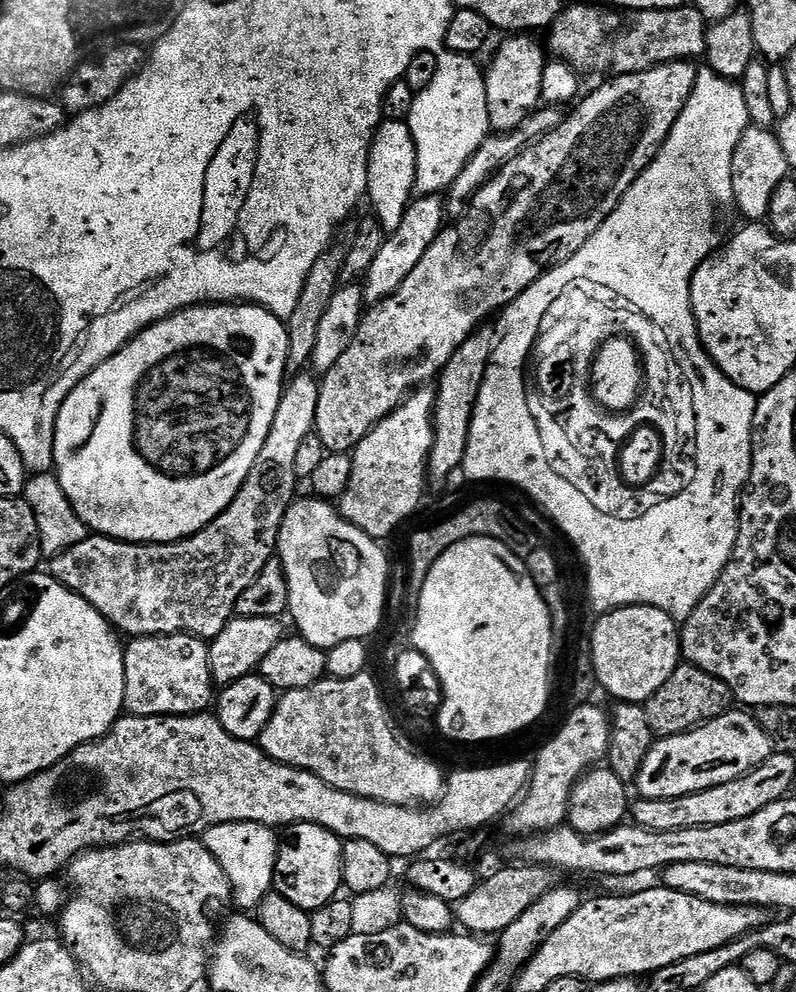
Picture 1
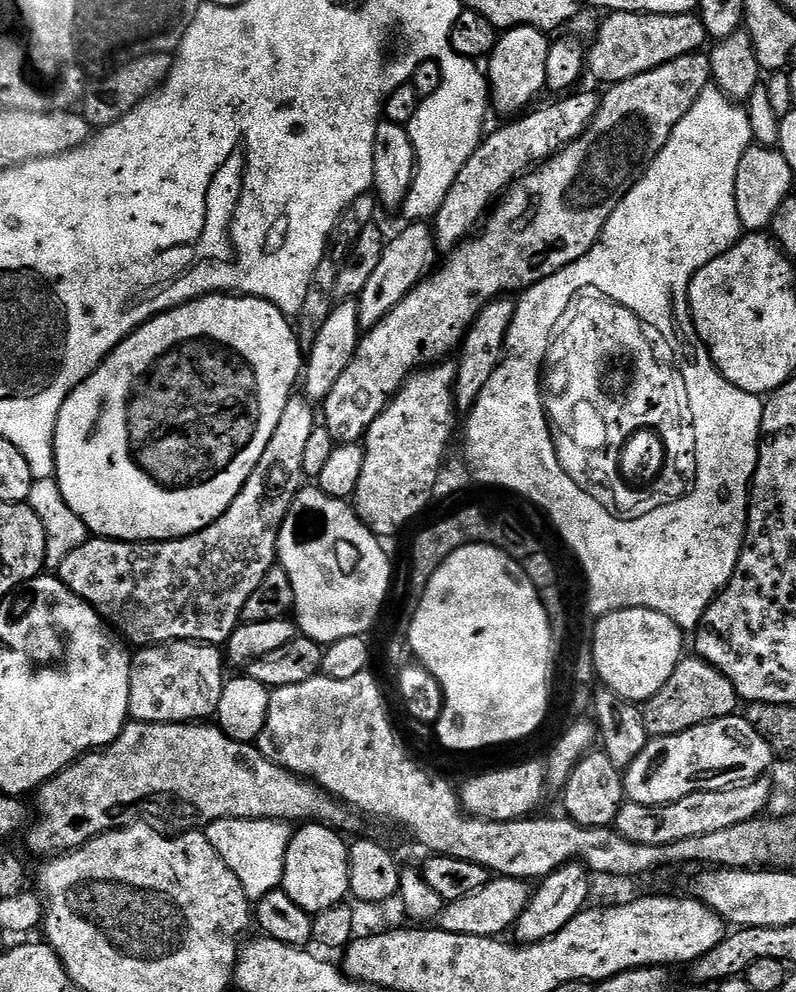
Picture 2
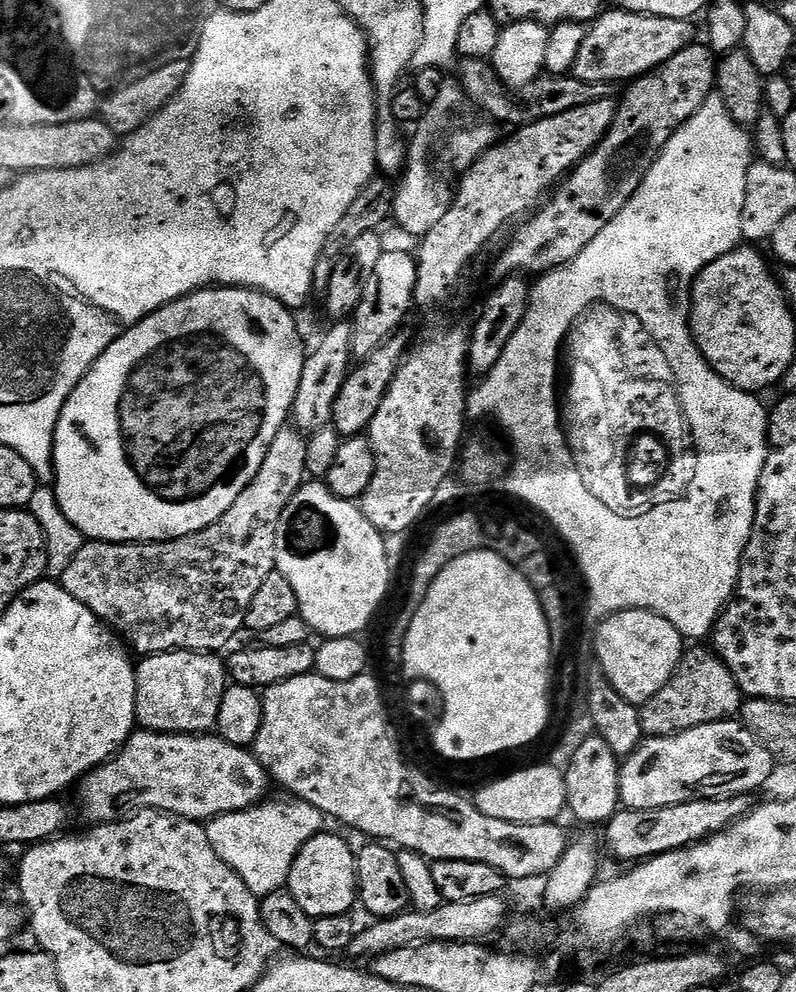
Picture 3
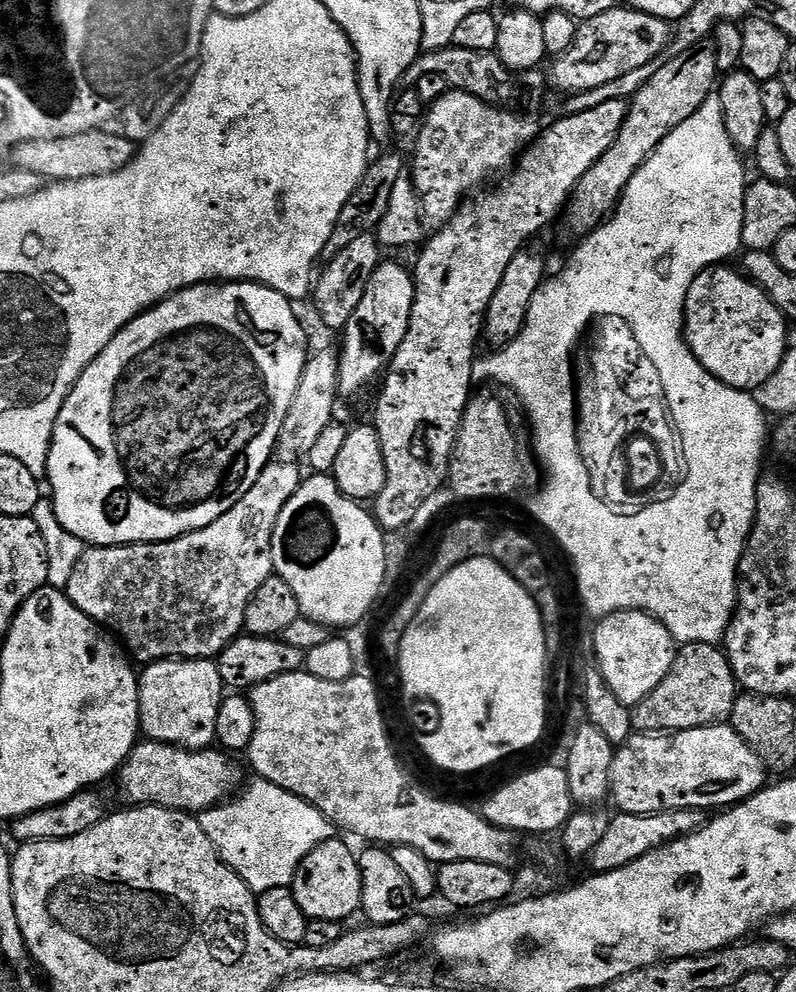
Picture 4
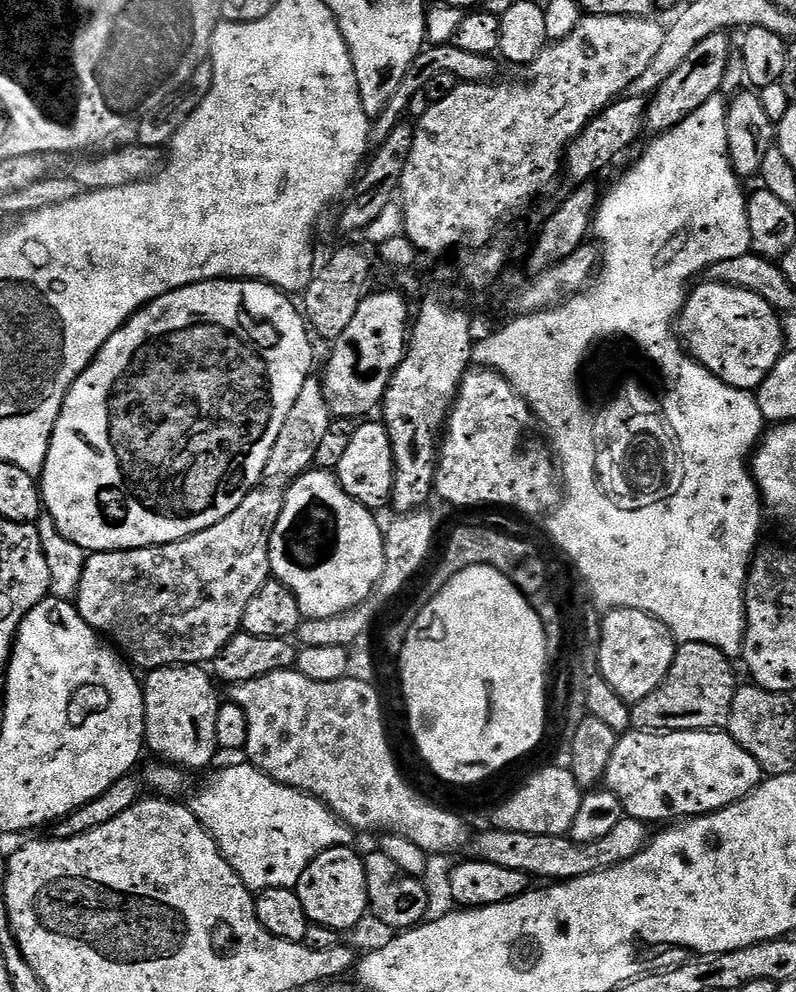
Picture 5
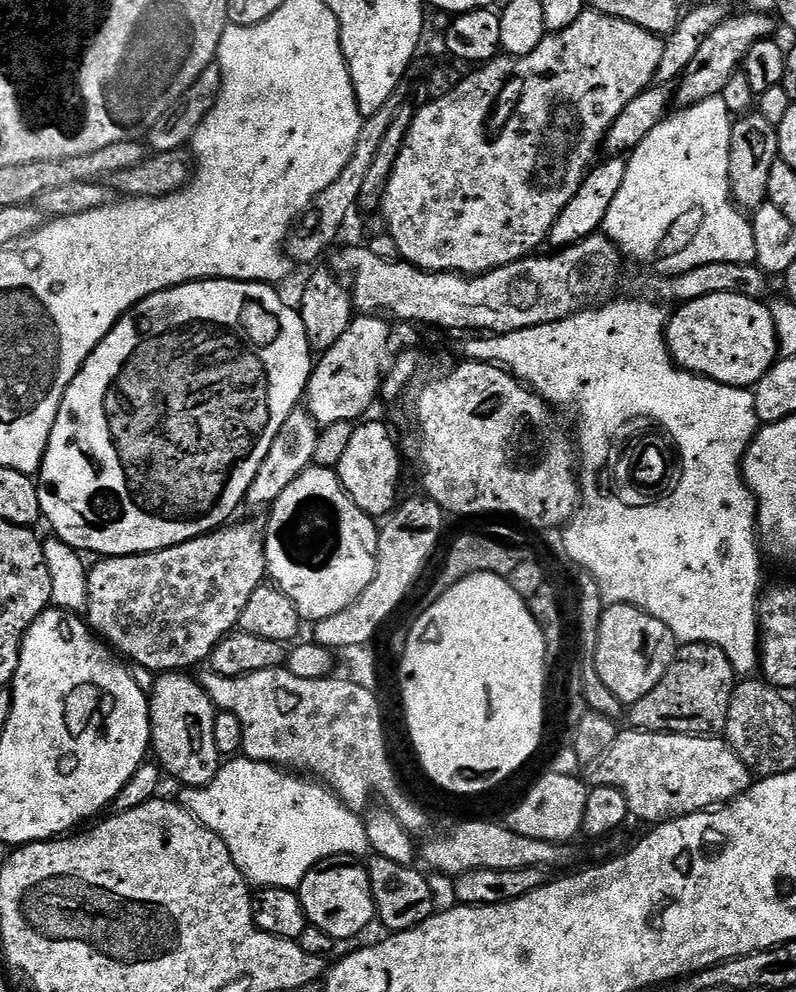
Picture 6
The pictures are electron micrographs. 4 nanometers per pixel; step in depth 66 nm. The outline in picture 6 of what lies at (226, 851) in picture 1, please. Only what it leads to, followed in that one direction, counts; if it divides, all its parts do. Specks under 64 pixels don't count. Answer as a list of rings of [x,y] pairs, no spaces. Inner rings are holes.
[[[228,758],[221,763],[218,774],[209,784],[202,788],[184,786],[179,791],[178,803],[200,824],[205,824],[211,832],[218,834],[222,842],[226,842],[226,850],[230,850],[234,866],[238,866],[252,886],[296,890],[302,878],[306,878],[316,864],[333,858],[364,858],[370,852],[366,826],[357,813],[351,812],[331,790],[315,779],[305,778],[275,764],[263,764],[247,758]]]

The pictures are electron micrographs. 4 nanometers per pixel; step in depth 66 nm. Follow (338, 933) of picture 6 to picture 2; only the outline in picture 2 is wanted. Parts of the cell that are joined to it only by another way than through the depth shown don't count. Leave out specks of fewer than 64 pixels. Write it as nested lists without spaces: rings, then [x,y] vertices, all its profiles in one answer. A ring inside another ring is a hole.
[[[304,822],[293,831],[286,858],[284,859],[284,882],[282,891],[302,910],[310,914],[330,910],[330,906],[345,903],[349,895],[348,883],[350,870],[348,869],[349,845],[344,844],[345,837],[335,828],[319,822]]]

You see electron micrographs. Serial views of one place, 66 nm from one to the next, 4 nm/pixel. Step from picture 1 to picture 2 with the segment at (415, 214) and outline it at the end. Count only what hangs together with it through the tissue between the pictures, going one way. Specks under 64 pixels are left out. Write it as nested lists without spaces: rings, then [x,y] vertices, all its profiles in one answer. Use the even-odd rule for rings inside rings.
[[[412,222],[397,234],[396,240],[389,239],[384,245],[384,253],[378,262],[378,267],[374,269],[370,282],[366,282],[366,290],[358,298],[360,305],[360,327],[364,330],[371,330],[410,294],[410,290],[415,288],[424,279],[429,271],[428,263],[432,260],[434,253],[434,232],[427,223]]]

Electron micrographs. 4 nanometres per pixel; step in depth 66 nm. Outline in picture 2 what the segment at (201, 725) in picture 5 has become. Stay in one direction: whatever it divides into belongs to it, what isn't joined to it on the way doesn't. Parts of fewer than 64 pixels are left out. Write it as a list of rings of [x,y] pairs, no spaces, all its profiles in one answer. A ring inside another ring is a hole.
[[[175,640],[169,644],[150,644],[139,649],[131,657],[130,706],[128,715],[142,724],[195,724],[208,722],[218,710],[218,698],[226,683],[226,660],[215,644],[199,644],[193,640]]]

